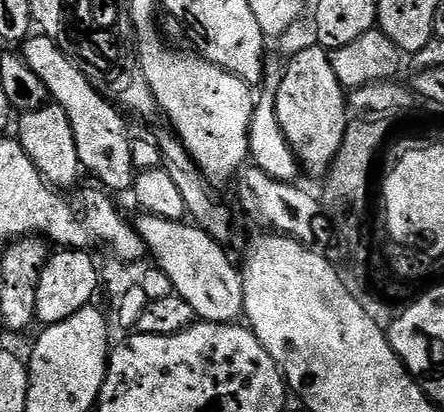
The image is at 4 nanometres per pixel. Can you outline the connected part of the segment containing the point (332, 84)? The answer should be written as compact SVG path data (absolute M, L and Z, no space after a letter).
M319 44L304 46L283 67L274 117L286 140L292 145L305 171L323 175L342 148L344 133L350 121L346 91L338 76L334 76L329 51Z

